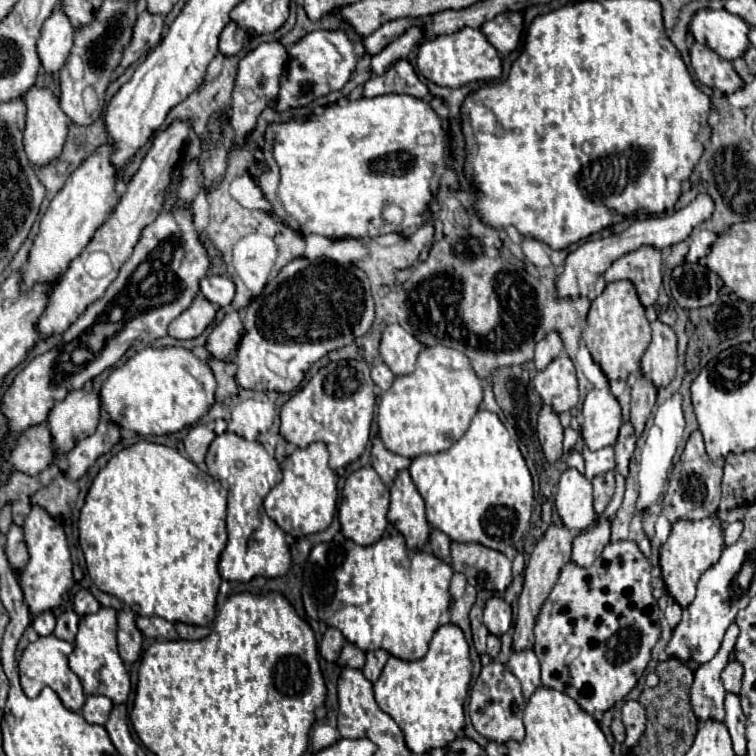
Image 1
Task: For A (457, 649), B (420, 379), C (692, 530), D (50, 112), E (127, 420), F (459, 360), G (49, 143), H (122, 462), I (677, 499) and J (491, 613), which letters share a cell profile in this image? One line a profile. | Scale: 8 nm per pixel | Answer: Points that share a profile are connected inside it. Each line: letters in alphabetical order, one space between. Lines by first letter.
A
B F
C
D G
E
H
I
J

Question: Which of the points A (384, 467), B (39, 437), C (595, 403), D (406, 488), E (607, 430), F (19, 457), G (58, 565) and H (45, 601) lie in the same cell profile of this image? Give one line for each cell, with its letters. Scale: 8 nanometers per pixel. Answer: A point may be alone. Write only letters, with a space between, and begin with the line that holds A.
A
B F
C E
D
G H

